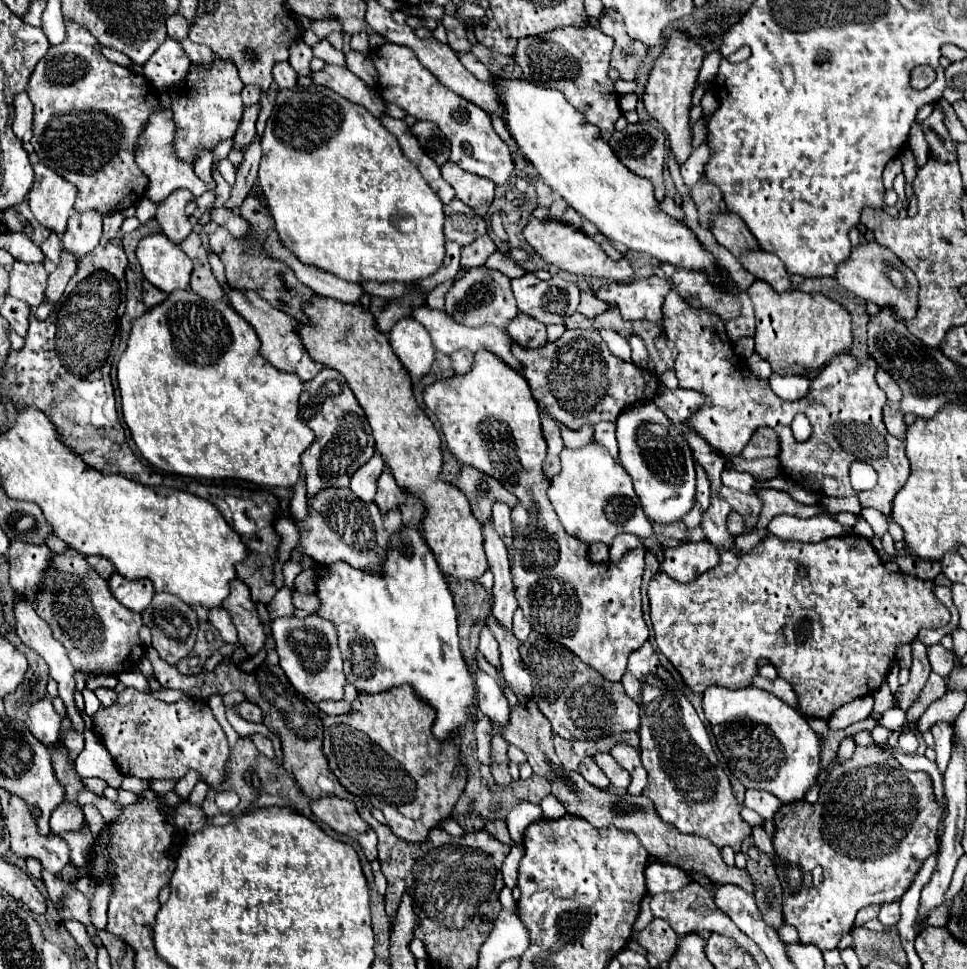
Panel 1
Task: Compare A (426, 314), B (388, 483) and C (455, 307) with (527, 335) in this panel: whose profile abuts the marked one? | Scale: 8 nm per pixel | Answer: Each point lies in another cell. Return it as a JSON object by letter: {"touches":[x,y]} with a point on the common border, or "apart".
{"A":{"touches":[509,336]},"B":"apart","C":{"touches":[511,320]}}

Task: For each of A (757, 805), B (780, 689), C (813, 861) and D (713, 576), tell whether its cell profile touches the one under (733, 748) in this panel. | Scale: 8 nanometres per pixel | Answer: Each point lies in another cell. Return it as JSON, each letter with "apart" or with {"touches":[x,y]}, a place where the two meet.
{"A":{"touches":[766,792]},"B":{"touches":[776,696]},"C":{"touches":[793,801]},"D":{"touches":[726,688]}}

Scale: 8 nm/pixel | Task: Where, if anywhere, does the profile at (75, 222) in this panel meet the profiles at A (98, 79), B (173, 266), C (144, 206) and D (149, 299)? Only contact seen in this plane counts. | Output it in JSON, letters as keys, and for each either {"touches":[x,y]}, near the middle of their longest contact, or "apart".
{"A":{"touches":[90,210]},"B":"apart","C":"apart","D":"apart"}

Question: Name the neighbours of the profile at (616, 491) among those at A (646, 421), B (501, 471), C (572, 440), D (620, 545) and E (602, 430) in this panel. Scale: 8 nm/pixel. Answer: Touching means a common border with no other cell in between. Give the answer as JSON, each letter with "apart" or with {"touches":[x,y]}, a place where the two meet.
{"A":{"touches":[632,485]},"B":{"touches":[562,523]},"C":{"touches":[577,448]},"D":{"touches":[621,534]},"E":{"touches":[605,449]}}

